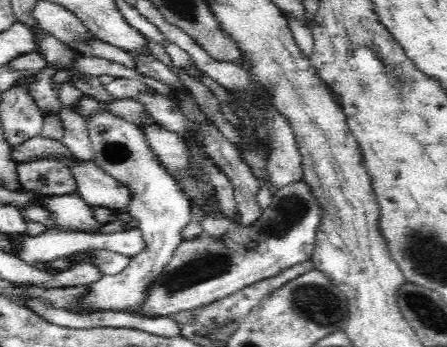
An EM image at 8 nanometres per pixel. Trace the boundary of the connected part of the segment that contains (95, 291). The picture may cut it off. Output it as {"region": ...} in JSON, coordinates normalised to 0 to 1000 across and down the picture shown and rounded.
{"region":[[[217,311],[199,329],[197,378],[201,406],[208,418],[210,458],[253,507],[262,510],[271,527],[298,539],[298,588],[293,588],[293,614],[311,631],[311,657],[322,680],[324,715],[309,735],[300,741],[300,752],[266,790],[253,795],[230,793],[217,813],[201,818],[179,850],[172,850],[152,888],[159,905],[208,905],[235,896],[284,896],[315,888],[329,876],[342,824],[365,807],[369,778],[383,767],[391,741],[391,726],[403,715],[412,695],[414,663],[432,634],[432,605],[412,576],[412,565],[403,548],[394,542],[389,519],[378,513],[362,484],[353,476],[349,461],[340,452],[338,435],[331,429],[329,412],[322,406],[322,392],[311,366],[300,352],[291,352],[271,329],[246,317],[244,311]]]}

